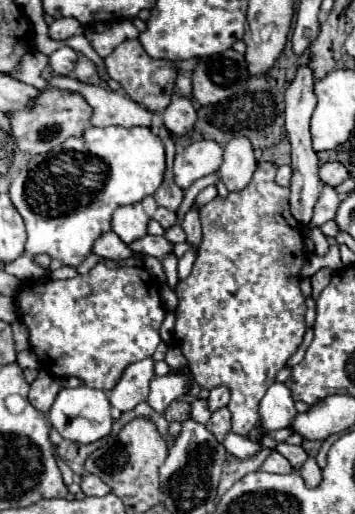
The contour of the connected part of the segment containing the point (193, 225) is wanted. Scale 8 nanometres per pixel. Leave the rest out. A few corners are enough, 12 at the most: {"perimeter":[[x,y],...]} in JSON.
{"perimeter":[[195,203],[185,213],[181,227],[187,241],[197,247],[201,223]]}

